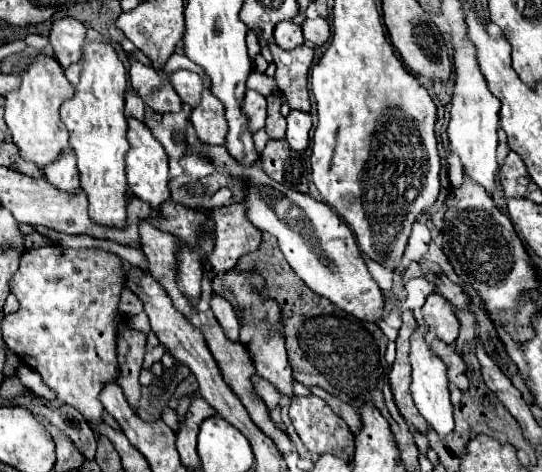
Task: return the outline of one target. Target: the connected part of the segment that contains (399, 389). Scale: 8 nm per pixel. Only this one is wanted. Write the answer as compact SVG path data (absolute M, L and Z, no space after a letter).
M403 311L403 327L399 329L399 337L397 337L397 359L391 367L389 373L389 385L391 385L391 393L393 399L397 403L399 413L403 415L403 419L419 433L427 435L427 421L425 417L421 417L421 413L417 411L417 407L413 405L411 393L409 393L409 385L411 385L411 365L409 365L409 337L411 331L417 327L417 319L413 315L413 311Z

